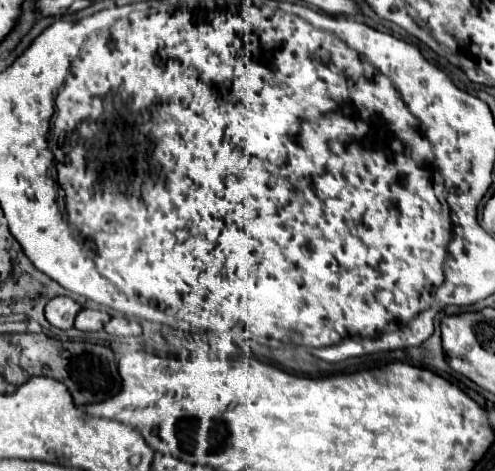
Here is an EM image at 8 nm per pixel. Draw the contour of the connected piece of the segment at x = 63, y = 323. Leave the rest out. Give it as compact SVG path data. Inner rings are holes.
M54 297L46 305L46 319L58 329L70 329L78 311L80 311L80 305L74 299Z

